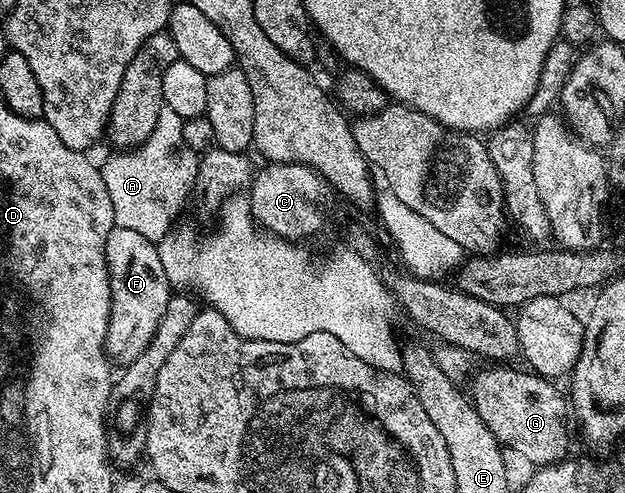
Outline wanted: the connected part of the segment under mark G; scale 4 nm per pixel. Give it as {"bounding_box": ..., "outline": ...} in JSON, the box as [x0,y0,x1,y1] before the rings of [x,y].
{"bounding_box":[470,366,570,468],"outline":[[[484,366],[480,373],[472,380],[470,399],[478,412],[478,418],[490,426],[490,434],[498,438],[505,449],[517,452],[524,460],[529,460],[532,466],[544,468],[547,464],[558,464],[569,455],[568,452],[568,424],[564,419],[569,419],[570,404],[555,388],[557,386],[551,379],[535,374],[531,370],[515,372],[512,366]]]}

